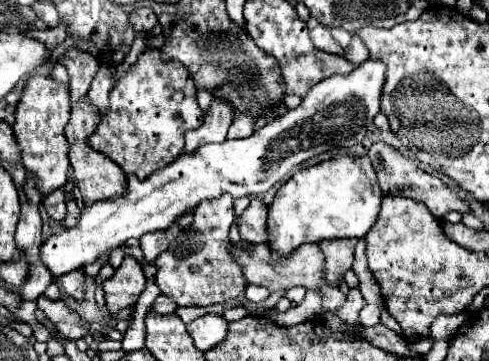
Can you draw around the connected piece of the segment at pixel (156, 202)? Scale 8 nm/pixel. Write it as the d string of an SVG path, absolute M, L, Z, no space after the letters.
M369 59L353 73L333 75L313 85L297 109L271 119L251 137L201 145L193 153L179 155L143 181L129 173L123 195L83 207L75 227L65 227L61 233L51 235L39 245L41 263L53 277L59 277L73 269L81 269L87 263L99 261L101 255L109 257L113 249L131 237L139 239L145 233L169 229L179 217L195 211L203 199L217 199L223 193L239 199L269 191L307 159L321 155L331 147L353 147L361 143L367 125L373 123L373 117L379 113L383 85L385 63Z

